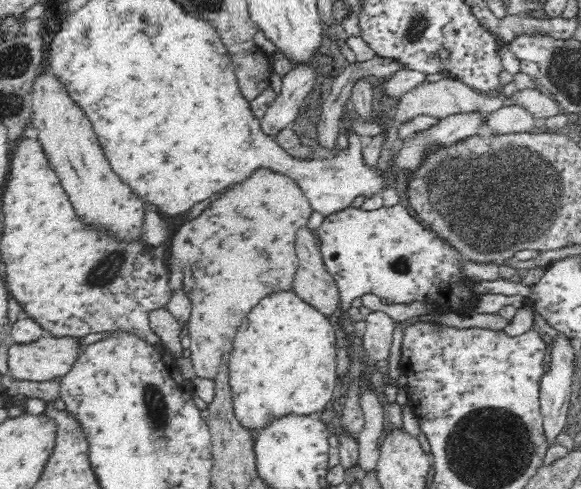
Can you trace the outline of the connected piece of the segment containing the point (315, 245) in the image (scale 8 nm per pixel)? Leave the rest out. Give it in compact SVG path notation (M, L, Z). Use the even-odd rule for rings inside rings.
M309 226L299 227L296 233L297 269L292 291L303 301L331 317L340 303L337 284L327 271L319 237Z

